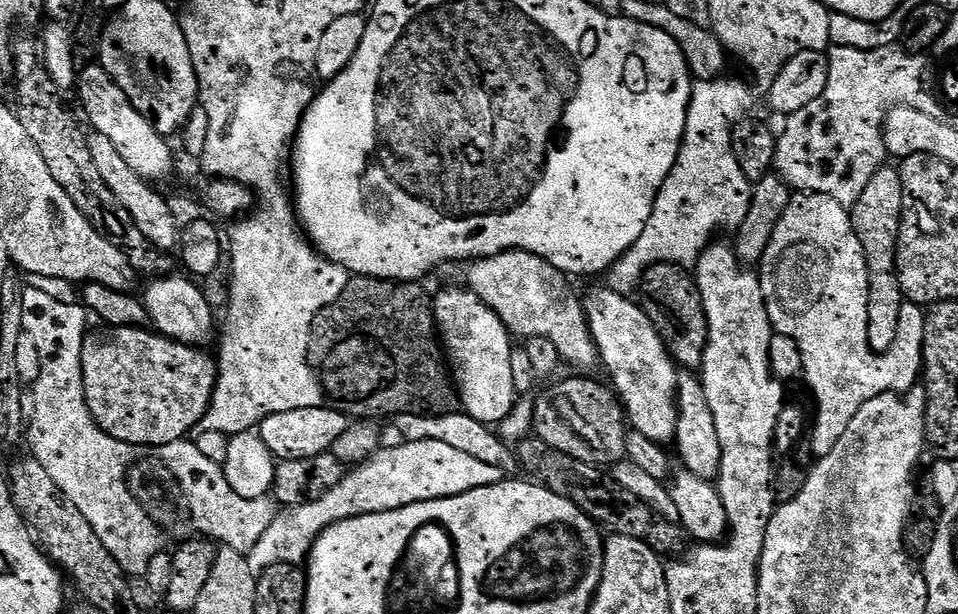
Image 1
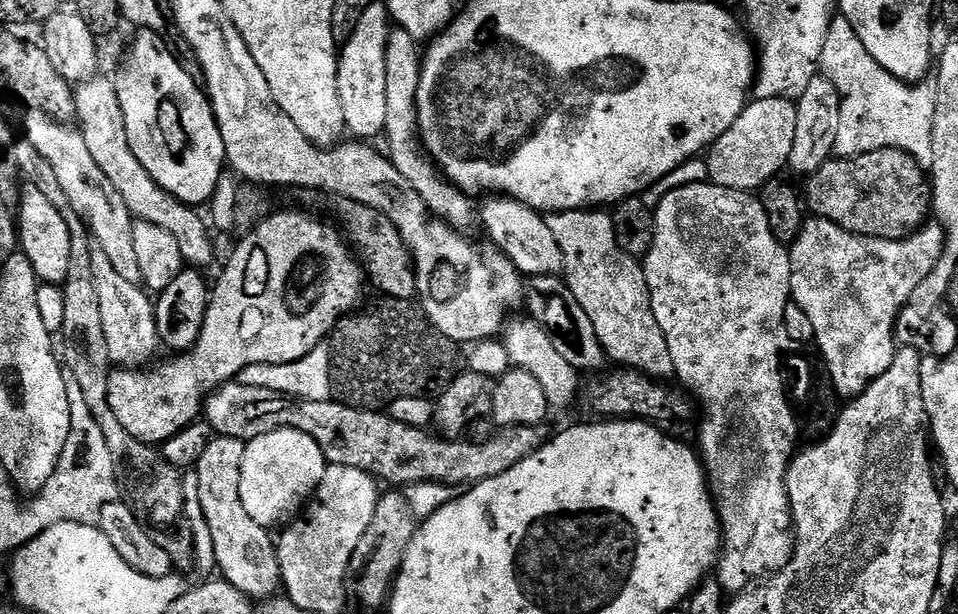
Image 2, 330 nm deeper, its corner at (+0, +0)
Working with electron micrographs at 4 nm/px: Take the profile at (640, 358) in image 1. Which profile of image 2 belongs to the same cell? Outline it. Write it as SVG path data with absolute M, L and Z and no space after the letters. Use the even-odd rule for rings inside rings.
M488 198L484 204L484 209L479 209L478 220L484 223L484 228L488 231L488 236L493 245L499 248L504 255L510 258L510 262L525 277L534 276L555 276L563 273L564 259L560 253L560 247L554 242L554 236L550 234L545 217L537 212L535 208L527 208L525 204L511 198Z

